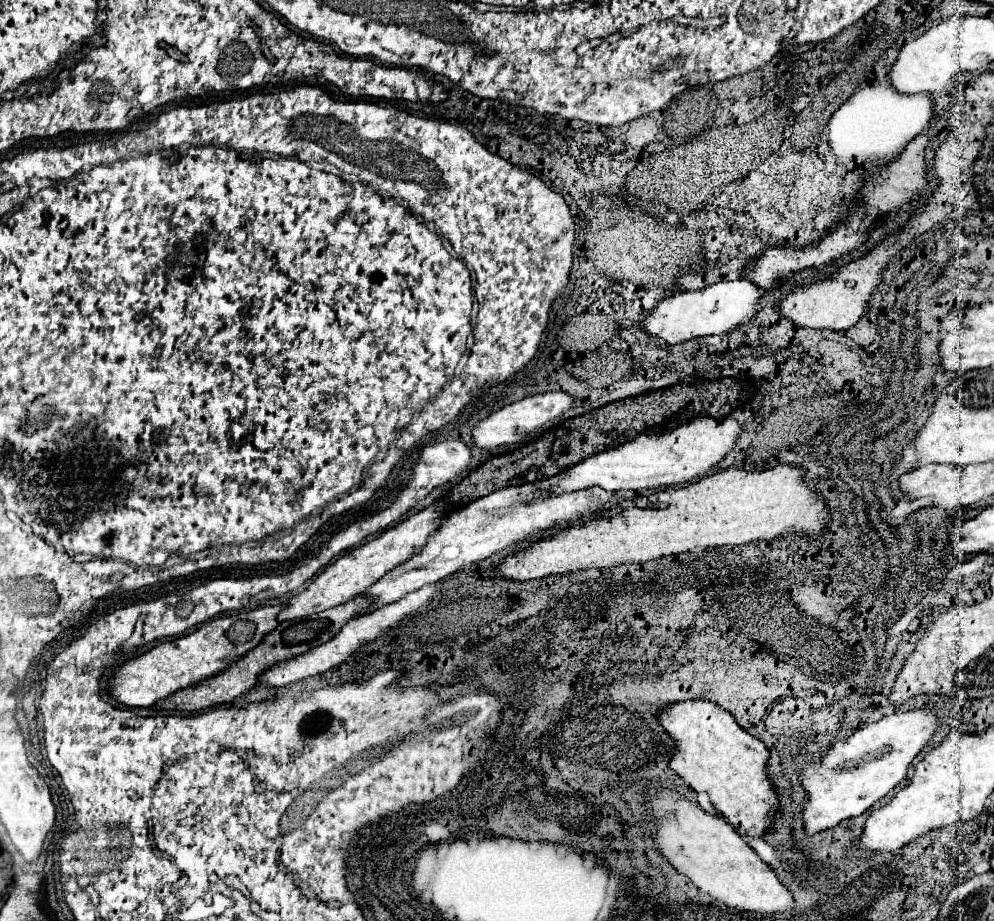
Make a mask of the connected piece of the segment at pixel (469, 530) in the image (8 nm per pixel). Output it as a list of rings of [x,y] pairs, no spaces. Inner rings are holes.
[[[554,476],[542,482],[534,482],[534,484],[510,486],[510,488],[496,490],[484,498],[470,502],[466,510],[460,510],[458,514],[454,514],[454,518],[450,518],[450,522],[446,522],[446,526],[442,526],[442,530],[438,530],[434,538],[430,538],[422,554],[416,554],[414,558],[410,558],[410,562],[404,562],[402,566],[390,570],[390,574],[386,574],[382,582],[376,582],[374,586],[370,586],[370,590],[366,590],[366,594],[374,598],[374,604],[370,610],[392,604],[430,582],[438,582],[458,570],[470,568],[472,562],[480,562],[536,534],[546,534],[554,528],[564,528],[570,522],[584,518],[584,516],[588,518],[596,512],[594,506],[600,508],[616,496],[616,492],[608,492],[600,486],[590,486],[590,488],[568,492],[568,494],[548,494],[548,490],[552,490],[558,482],[560,480]]]

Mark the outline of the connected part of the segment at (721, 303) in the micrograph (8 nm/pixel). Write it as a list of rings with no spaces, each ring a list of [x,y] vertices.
[[[750,280],[718,282],[698,292],[682,292],[664,298],[650,316],[644,316],[642,330],[666,340],[668,344],[682,344],[700,336],[726,334],[740,328],[742,324],[748,324],[760,310],[762,300],[764,290]]]

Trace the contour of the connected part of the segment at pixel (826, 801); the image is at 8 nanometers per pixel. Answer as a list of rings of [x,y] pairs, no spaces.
[[[922,706],[864,724],[852,736],[836,742],[822,762],[802,770],[802,784],[810,794],[810,802],[804,806],[804,830],[816,834],[872,808],[906,778],[912,760],[938,730],[940,718],[932,708]]]

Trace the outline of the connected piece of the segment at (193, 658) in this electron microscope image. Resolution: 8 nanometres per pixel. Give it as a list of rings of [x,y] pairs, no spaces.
[[[264,606],[250,612],[222,616],[202,624],[186,636],[160,642],[150,652],[120,666],[110,682],[110,690],[114,698],[126,706],[154,706],[156,702],[166,700],[184,688],[196,686],[238,662],[278,626],[278,614],[284,608],[286,606]]]

